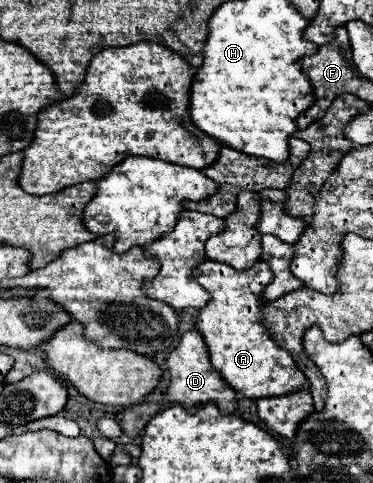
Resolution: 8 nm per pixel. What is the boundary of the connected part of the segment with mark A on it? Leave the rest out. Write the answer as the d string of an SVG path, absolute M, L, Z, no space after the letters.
M204 261L196 269L196 279L212 295L210 303L198 311L196 329L208 345L214 369L228 381L228 385L232 385L232 389L250 399L280 397L310 389L306 375L296 367L292 355L278 347L262 323L262 307L266 305L262 291L274 279L272 269L264 261L258 261L252 271L236 271L226 263Z

